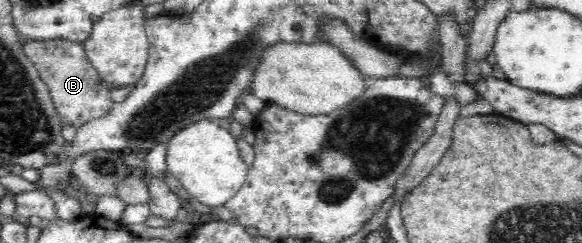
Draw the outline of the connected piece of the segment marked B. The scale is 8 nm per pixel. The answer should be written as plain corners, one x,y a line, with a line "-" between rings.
20,39
26,57
38,70
40,79
47,84
59,119
78,128
84,123
106,117
113,107
113,87
102,80
98,70
88,60
83,44
65,39
32,40

